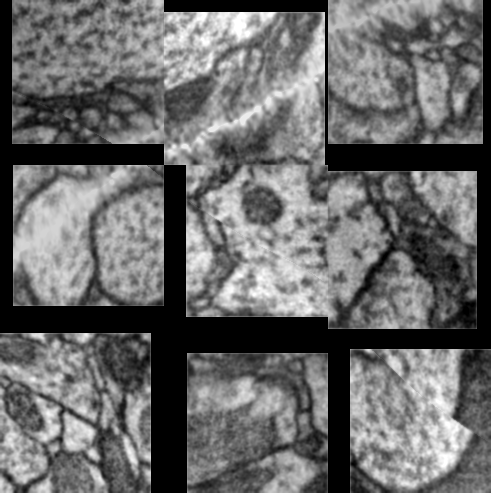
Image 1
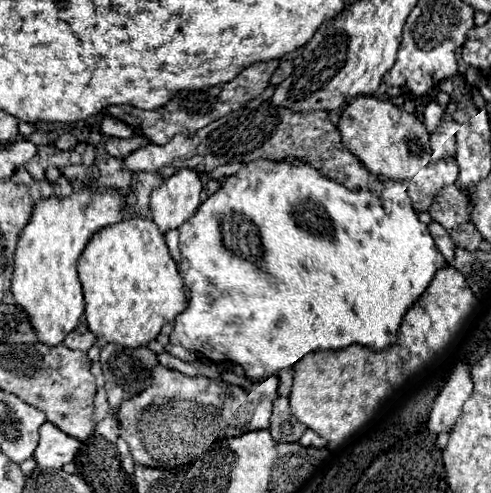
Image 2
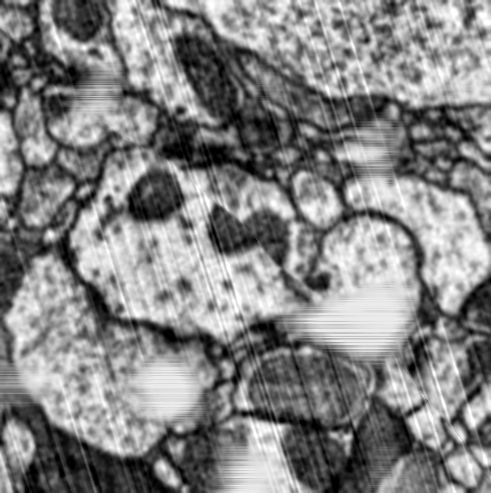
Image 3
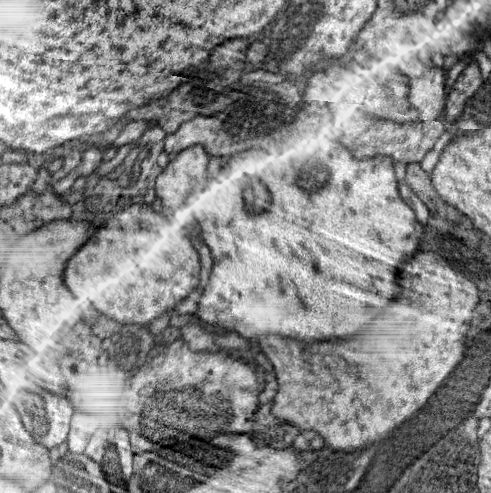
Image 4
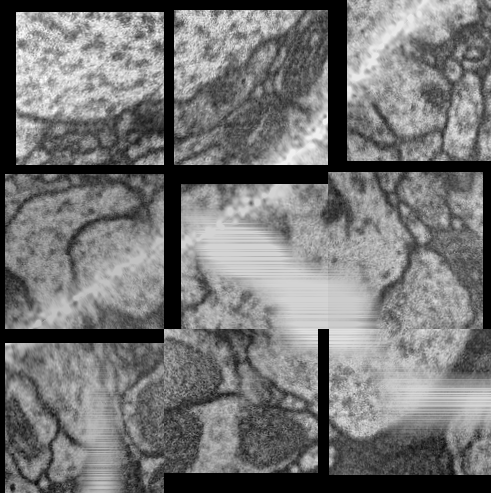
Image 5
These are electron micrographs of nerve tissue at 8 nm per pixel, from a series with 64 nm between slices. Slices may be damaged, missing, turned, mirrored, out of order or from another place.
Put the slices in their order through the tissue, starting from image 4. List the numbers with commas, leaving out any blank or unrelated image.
4, 1, 2, 5, 3

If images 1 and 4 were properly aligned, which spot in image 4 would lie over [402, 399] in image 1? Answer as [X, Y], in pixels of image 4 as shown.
[379, 365]

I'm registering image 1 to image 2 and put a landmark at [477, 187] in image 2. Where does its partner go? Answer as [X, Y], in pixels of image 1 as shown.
[436, 138]

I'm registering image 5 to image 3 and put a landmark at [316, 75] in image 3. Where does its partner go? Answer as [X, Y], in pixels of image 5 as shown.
[209, 71]

